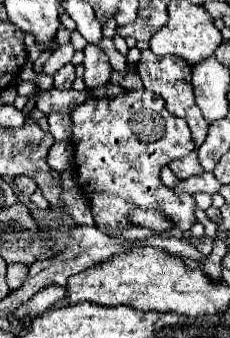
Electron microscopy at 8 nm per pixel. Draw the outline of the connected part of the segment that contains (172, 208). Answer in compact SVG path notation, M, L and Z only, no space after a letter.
M125 90L113 98L89 98L71 112L73 120L73 148L75 148L75 170L81 194L91 202L91 212L95 218L95 226L103 234L111 234L117 230L133 228L129 222L129 212L135 208L153 208L167 216L179 230L187 232L195 222L197 202L191 194L175 192L161 182L161 168L169 164L173 158L183 158L195 144L191 140L189 126L183 118L171 114L165 108L165 100L149 90Z

